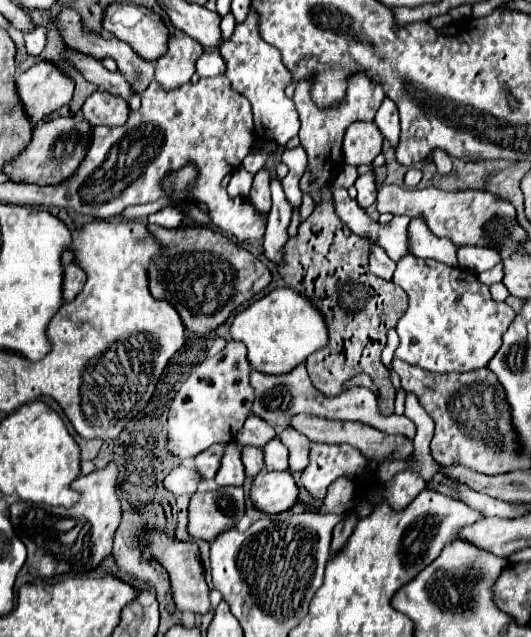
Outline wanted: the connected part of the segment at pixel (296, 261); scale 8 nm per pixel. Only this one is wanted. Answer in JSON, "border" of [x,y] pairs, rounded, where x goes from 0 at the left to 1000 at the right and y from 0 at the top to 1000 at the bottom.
{"border":[[[606,298],[606,320],[591,327],[584,342],[565,352],[561,370],[535,386],[535,414],[524,421],[539,449],[576,465],[606,490],[618,515],[618,540],[576,565],[576,578],[591,609],[614,622],[637,622],[644,603],[689,584],[716,609],[716,647],[742,647],[742,606],[734,584],[716,565],[731,534],[731,518],[750,509],[768,484],[768,465],[742,443],[727,443],[693,427],[697,383],[689,374],[659,364],[637,345],[618,298]]]}

